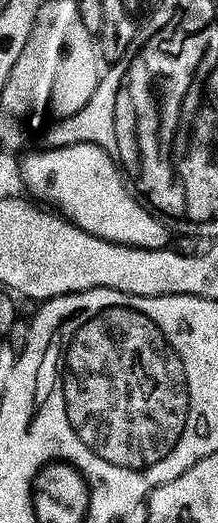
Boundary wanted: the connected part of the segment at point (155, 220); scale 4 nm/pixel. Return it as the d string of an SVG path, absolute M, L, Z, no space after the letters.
M72 144L66 148L53 146L45 151L49 152L24 157L28 167L22 168L23 184L29 187L30 197L38 196L46 200L41 201L46 205L54 204L58 208L54 209L69 223L112 244L139 250L170 247L171 235L165 229L166 221L134 195L115 157L107 150L97 144Z

